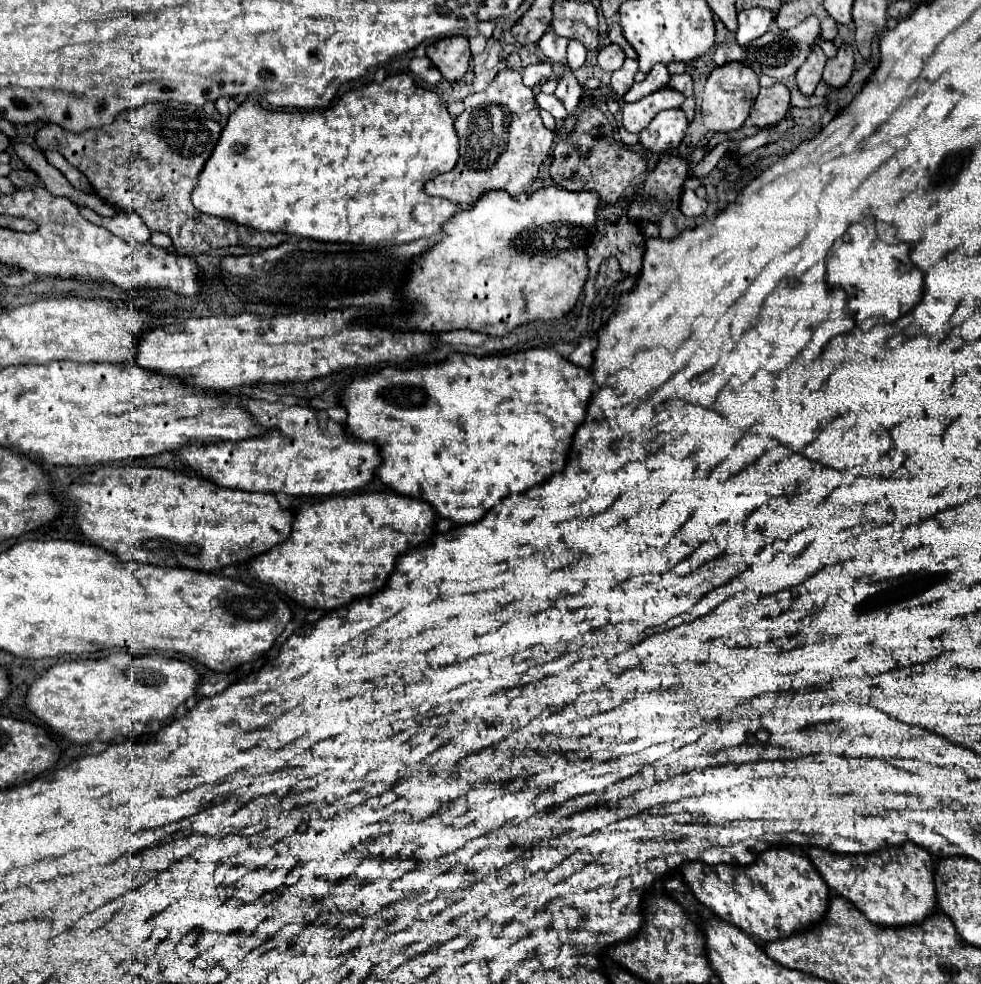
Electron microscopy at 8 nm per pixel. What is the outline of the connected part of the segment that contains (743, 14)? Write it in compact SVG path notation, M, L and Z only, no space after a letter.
M746 9L738 13L738 31L736 41L740 45L746 45L748 41L764 35L774 25L774 13L768 9Z

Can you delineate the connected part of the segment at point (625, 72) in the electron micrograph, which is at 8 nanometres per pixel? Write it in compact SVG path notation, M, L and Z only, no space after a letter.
M626 59L624 65L616 73L612 73L610 85L612 85L612 89L618 97L624 97L630 91L630 87L634 85L636 71L638 71L638 61L636 59Z

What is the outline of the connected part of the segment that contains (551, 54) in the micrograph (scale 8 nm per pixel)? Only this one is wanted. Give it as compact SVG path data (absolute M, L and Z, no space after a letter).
M548 29L542 39L538 41L538 47L540 51L550 59L550 61L556 61L556 63L566 63L566 47L568 47L568 39L566 37L560 37L558 33L554 33L552 29Z

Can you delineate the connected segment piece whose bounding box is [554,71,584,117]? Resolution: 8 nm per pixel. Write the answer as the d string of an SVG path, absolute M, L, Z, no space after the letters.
M566 71L566 73L560 77L560 81L558 81L558 87L556 87L556 91L554 91L554 97L564 103L564 107L566 107L566 111L568 111L570 117L576 115L578 105L580 105L580 101L582 101L582 95L584 95L584 89L582 89L580 83L576 81L576 77Z

